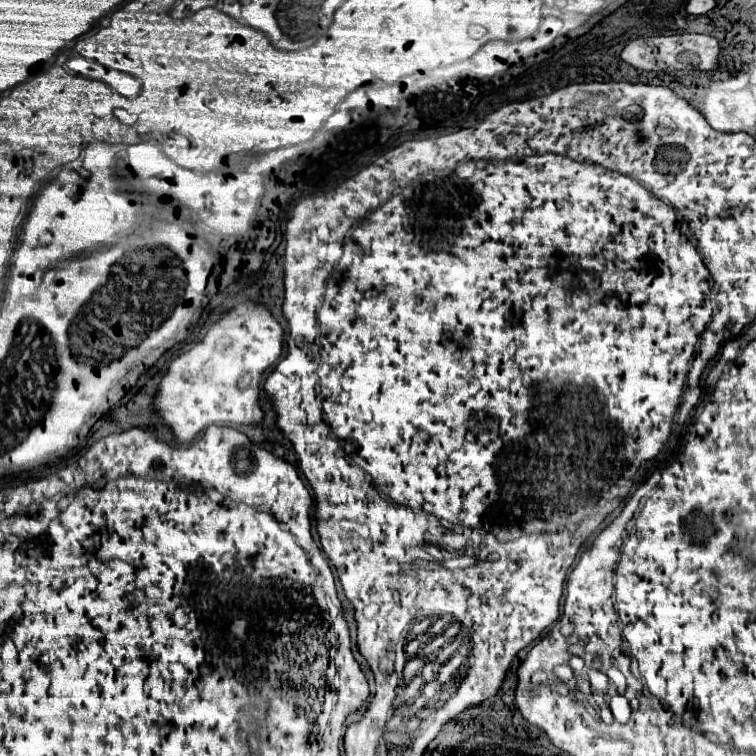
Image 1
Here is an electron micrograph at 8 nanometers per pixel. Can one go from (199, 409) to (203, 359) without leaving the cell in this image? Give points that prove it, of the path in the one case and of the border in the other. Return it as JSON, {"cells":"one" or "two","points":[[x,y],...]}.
{"cells":"one","points":[[190,410],[196,379]]}

